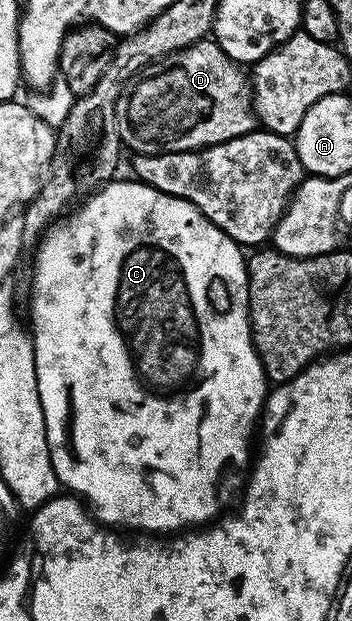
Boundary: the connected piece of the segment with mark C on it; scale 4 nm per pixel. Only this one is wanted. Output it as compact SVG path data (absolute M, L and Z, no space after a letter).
M120 177L113 182L104 184L103 187L93 191L79 204L80 211L73 210L71 213L65 214L63 218L53 223L44 232L35 248L35 250L37 249L36 260L32 263L32 327L30 326L30 334L34 349L34 361L36 362L36 376L38 377L38 397L42 401L42 417L46 421L46 441L50 449L52 468L58 477L61 488L83 500L97 524L109 529L129 527L132 530L129 532L132 533L151 533L156 537L168 537L173 533L180 533L185 529L199 529L219 520L231 508L228 506L232 502L235 504L241 498L250 474L248 446L251 443L253 446L254 432L257 430L258 420L264 410L264 401L268 398L270 384L268 378L264 376L264 366L258 357L256 346L252 344L252 323L248 320L248 265L241 244L236 243L225 231L220 231L218 225L210 222L190 201L186 201L182 197L170 197L150 185L133 181L131 178L128 179Z

